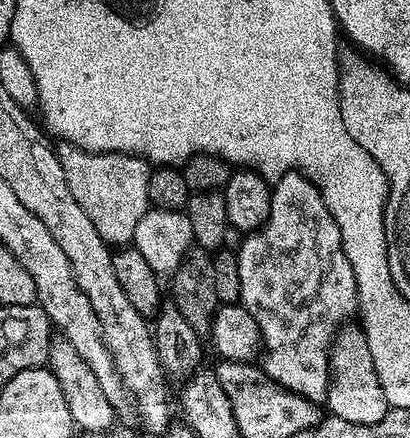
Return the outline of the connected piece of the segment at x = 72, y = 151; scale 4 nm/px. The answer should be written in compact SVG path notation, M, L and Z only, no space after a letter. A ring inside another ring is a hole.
M64 141L58 144L55 150L67 177L67 189L71 189L71 197L79 201L83 213L91 217L99 237L110 245L132 244L135 225L139 225L143 213L151 209L150 164L139 155L121 155L118 151L83 151Z

